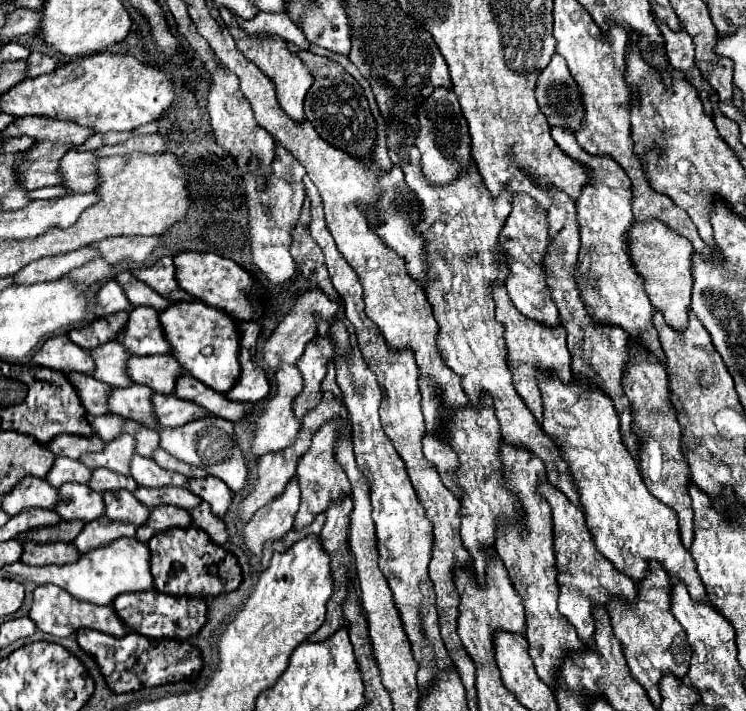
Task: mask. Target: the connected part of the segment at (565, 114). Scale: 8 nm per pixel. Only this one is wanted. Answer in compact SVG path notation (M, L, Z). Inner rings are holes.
M557 53L553 55L549 67L541 73L537 85L537 101L551 127L563 125L575 131L581 125L583 107L579 87L571 77L565 59L561 59Z

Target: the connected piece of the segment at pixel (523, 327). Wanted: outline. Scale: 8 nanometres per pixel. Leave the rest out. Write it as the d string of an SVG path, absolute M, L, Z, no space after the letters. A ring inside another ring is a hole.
M501 283L493 285L491 297L495 301L495 317L505 327L507 365L509 365L509 371L513 375L513 385L515 385L519 397L525 401L525 405L533 411L533 415L541 423L543 401L541 401L541 391L537 387L535 373L537 373L537 369L551 369L551 371L557 371L557 375L561 379L565 379L565 383L571 381L571 355L567 349L567 331L561 323L555 327L549 327L545 323L539 323L535 319L521 315L517 311L517 307L513 307L513 301L509 299L507 289L505 289L505 285L501 287Z

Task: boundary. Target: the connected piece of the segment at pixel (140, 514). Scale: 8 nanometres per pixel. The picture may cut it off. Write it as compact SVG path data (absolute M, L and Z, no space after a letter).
M121 489L121 491L105 491L103 493L105 503L105 515L113 521L125 521L139 527L149 519L149 507L145 507L141 501L133 497L133 493Z

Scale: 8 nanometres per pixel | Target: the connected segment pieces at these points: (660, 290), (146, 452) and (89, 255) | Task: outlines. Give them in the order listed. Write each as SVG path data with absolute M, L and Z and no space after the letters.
M645 219L645 221L633 221L627 233L627 249L629 249L629 257L633 261L635 271L645 281L645 293L651 299L653 307L663 311L665 321L673 329L677 331L685 329L687 317L689 317L691 287L693 287L691 243L681 235L673 235L673 231L669 231L665 223L661 223L659 219Z
M137 425L137 429L131 433L137 441L135 445L135 453L139 453L141 457L151 457L153 451L159 447L159 439L157 439L157 431L145 427L145 425Z
M81 247L81 249L65 253L65 255L33 261L13 275L13 285L33 285L33 283L41 283L41 281L55 281L55 279L67 275L71 269L81 267L95 257L99 257L99 255L97 255L97 251L93 251L93 247Z

